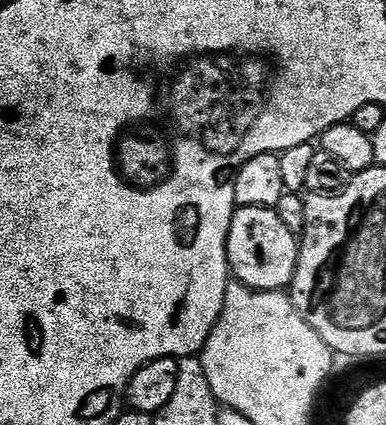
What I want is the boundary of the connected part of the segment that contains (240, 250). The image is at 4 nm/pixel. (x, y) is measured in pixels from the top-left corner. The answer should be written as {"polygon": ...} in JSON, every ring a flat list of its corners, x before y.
{"polygon":[[240,207,235,210,234,216,230,219,230,232,228,233,228,241,226,242,226,256,230,262,230,270,233,278,246,287,251,287,257,291,286,291,290,286,290,282,294,279,294,274,296,273,299,246,299,236,294,235,292,233,292,229,288,229,288,225,284,225,284,221,280,221,278,212,273,207]]}

